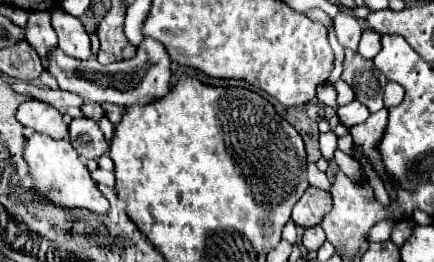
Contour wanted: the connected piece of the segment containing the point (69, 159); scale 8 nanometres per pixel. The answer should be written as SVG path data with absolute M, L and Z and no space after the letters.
M33 134L25 146L25 160L29 164L37 190L53 204L59 204L65 208L81 206L81 208L87 208L87 210L99 212L99 214L107 212L109 202L99 192L97 184L91 180L87 166L79 160L79 156L77 156L75 148L69 144L69 140L53 140L45 134Z

